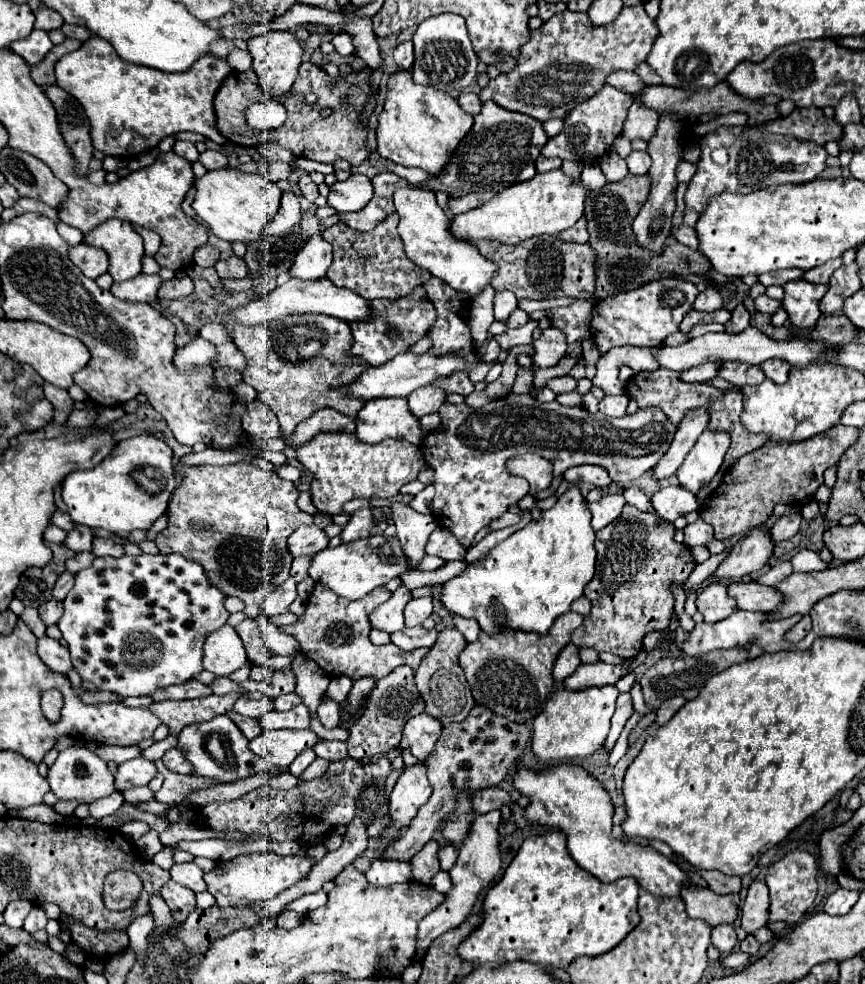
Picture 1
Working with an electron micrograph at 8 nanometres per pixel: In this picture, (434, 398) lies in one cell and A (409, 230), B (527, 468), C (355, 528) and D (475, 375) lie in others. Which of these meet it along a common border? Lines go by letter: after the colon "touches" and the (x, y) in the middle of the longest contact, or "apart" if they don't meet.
A: apart
B: apart
C: apart
D: apart

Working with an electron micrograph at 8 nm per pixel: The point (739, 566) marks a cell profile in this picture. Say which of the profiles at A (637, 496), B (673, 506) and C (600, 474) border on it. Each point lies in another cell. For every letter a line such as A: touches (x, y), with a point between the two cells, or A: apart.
A: apart
B: apart
C: apart

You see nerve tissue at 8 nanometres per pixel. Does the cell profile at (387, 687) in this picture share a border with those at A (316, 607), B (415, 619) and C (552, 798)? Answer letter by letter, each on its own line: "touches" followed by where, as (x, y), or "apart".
A: touches (394, 669)
B: apart
C: apart

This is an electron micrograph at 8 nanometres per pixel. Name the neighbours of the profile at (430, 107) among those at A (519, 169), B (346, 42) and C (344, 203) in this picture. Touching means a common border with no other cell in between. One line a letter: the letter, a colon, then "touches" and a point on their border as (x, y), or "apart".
A: touches (457, 147)
B: apart
C: apart

